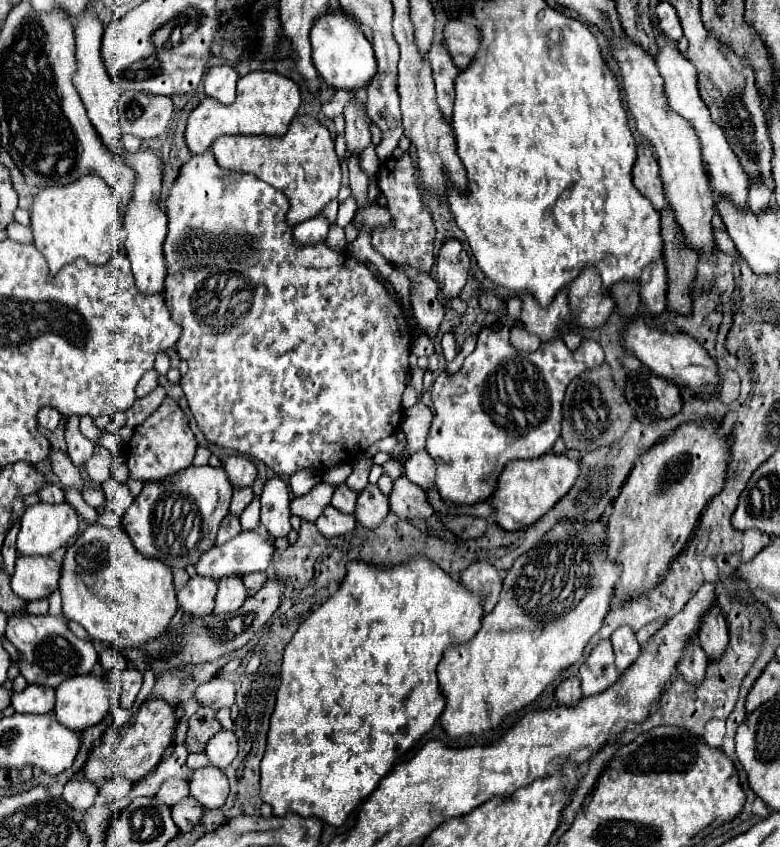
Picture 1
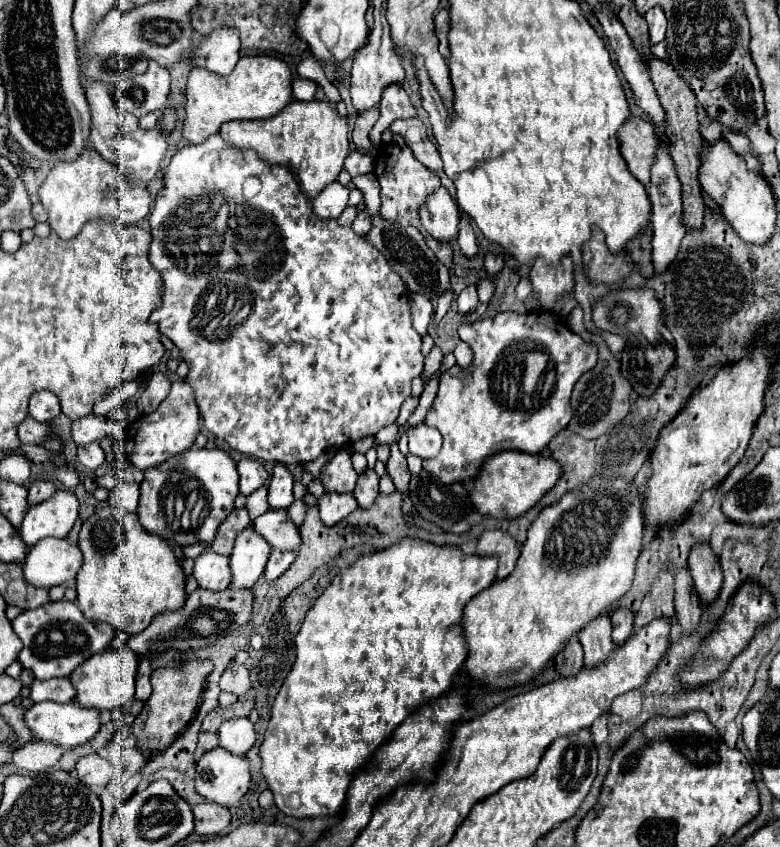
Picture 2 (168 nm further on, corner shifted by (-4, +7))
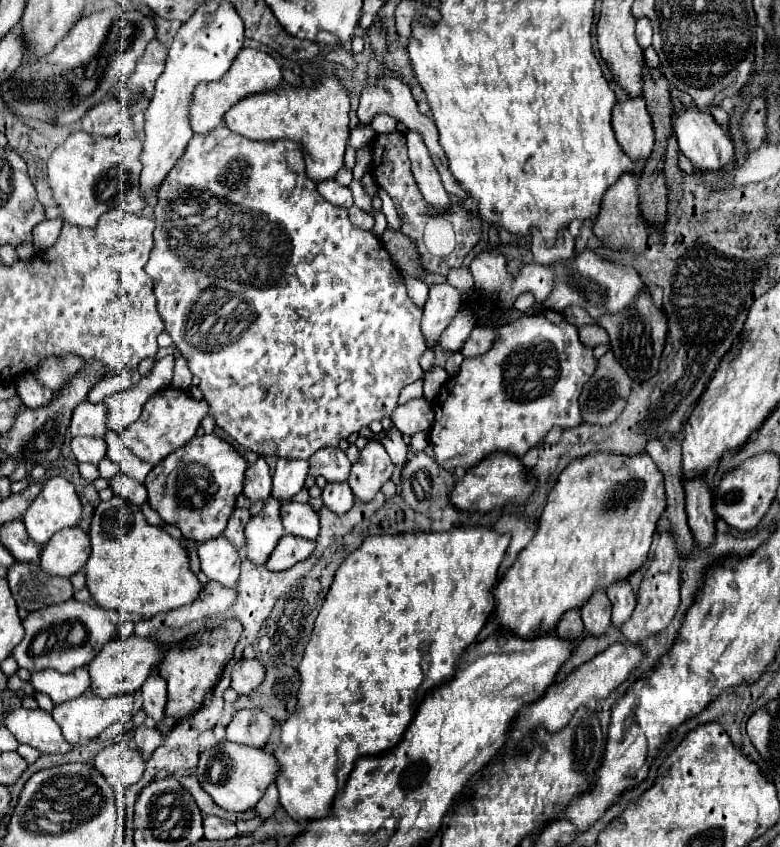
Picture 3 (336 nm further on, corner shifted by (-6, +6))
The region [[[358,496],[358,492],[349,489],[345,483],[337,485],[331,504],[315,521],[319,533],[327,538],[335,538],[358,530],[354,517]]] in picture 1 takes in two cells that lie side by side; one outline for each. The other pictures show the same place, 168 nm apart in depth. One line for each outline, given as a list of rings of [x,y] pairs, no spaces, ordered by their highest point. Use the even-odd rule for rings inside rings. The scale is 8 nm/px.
[[[345,483],[337,485],[332,497],[332,507],[344,514],[354,514],[358,492],[349,489]]]
[[[332,504],[324,509],[324,512],[316,519],[315,524],[319,533],[327,538],[335,538],[338,535],[347,536],[348,533],[359,529],[354,514],[341,513],[332,507]]]

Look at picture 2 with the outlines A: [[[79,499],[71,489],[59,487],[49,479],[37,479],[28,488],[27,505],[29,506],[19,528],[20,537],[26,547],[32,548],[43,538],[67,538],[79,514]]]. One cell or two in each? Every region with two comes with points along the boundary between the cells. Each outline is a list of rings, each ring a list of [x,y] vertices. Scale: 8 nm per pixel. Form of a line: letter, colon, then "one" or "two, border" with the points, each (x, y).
A: two, border (59, 487), (46, 499), (29, 507)

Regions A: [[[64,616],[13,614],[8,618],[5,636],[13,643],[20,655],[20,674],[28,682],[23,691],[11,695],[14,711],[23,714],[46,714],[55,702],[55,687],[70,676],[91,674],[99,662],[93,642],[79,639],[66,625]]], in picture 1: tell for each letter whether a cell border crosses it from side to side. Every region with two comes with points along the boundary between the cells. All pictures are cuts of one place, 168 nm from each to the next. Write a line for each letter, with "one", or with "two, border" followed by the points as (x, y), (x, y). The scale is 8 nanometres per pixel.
A: two, border (28, 684), (47, 685), (54, 688)

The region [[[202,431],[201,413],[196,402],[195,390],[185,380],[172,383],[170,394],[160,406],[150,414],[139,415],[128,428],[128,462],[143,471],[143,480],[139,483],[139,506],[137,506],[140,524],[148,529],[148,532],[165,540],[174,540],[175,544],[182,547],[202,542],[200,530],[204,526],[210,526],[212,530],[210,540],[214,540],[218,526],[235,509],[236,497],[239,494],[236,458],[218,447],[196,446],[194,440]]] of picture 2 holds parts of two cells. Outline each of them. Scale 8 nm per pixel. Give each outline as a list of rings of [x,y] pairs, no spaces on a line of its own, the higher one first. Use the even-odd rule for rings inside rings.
[[[188,381],[174,382],[171,392],[160,406],[150,414],[139,415],[128,428],[127,455],[128,462],[139,470],[157,466],[173,458],[175,454],[184,453],[195,445],[194,440],[202,432],[201,413],[196,402],[195,390]]]
[[[193,445],[184,453],[175,454],[173,458],[168,458],[167,461],[144,470],[143,480],[139,486],[140,498],[137,513],[140,524],[148,529],[148,532],[161,536],[165,540],[174,540],[175,544],[183,547],[202,542],[200,530],[204,526],[210,526],[212,530],[210,540],[214,540],[218,526],[235,509],[236,497],[239,494],[237,460],[221,448],[202,448]]]

